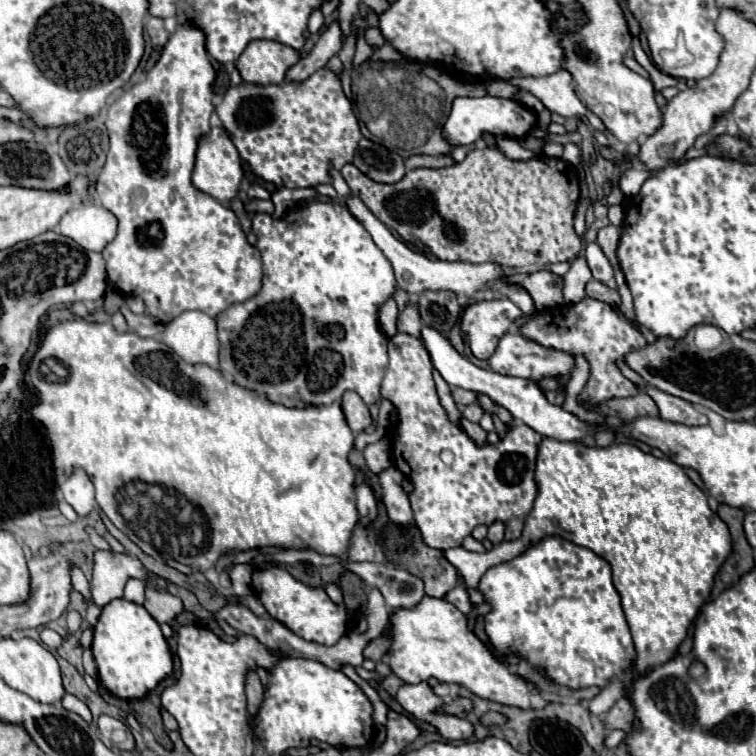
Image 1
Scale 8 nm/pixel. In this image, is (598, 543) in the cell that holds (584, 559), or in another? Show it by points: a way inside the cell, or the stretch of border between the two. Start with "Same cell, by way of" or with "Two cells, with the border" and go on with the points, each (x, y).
Two cells, with the border (553, 536), (562, 537), (575, 545), (586, 547), (593, 551), (595, 555), (605, 559), (611, 566), (614, 586)

